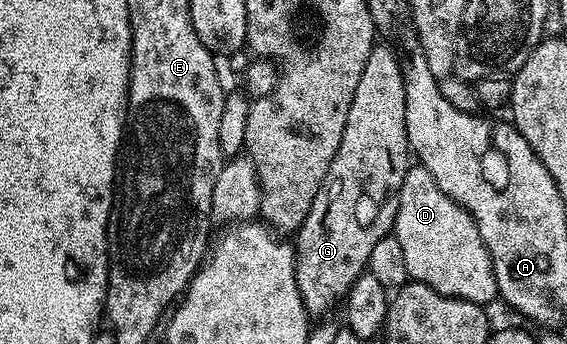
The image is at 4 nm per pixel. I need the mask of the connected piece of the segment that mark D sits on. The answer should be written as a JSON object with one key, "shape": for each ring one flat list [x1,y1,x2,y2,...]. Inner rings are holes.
{"shape":[[420,164,411,165,398,197,398,211,392,231,404,251,410,278,431,286,449,298,487,304,499,297,494,264,474,217,454,202,432,180,432,172]]}

